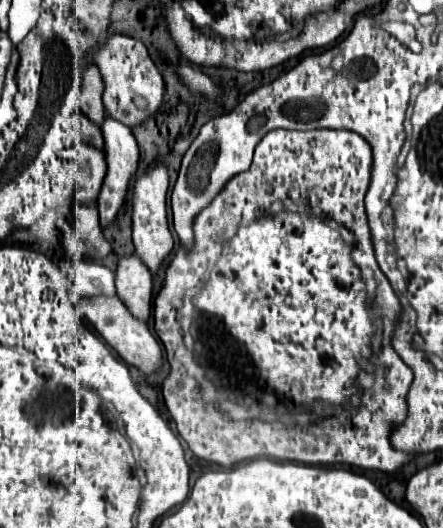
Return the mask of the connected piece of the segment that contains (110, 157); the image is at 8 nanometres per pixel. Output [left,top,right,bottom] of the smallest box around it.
[97,116,139,226]

